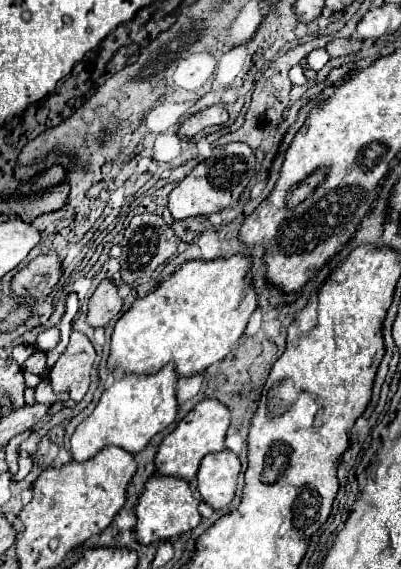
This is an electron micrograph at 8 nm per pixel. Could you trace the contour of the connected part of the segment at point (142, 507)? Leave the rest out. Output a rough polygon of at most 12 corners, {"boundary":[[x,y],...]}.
{"boundary":[[153,476],[135,508],[147,546],[201,522],[187,482]]}

